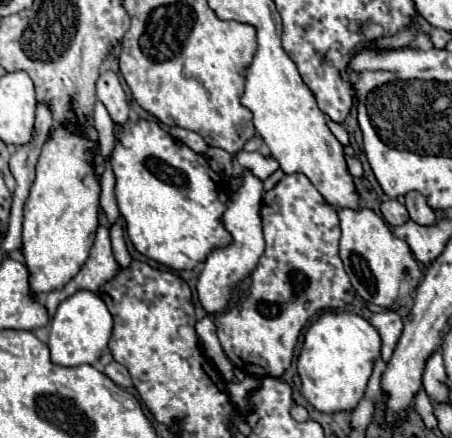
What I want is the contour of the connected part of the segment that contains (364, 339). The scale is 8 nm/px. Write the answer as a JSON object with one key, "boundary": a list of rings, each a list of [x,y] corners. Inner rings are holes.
{"boundary":[[[352,311],[322,313],[304,335],[296,369],[302,379],[302,395],[310,405],[324,413],[352,411],[364,397],[374,361],[380,357],[380,335],[360,315]]]}

